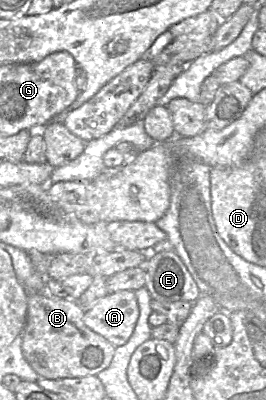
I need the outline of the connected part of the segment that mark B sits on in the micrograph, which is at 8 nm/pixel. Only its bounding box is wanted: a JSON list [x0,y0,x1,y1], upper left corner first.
[22,292,116,378]

